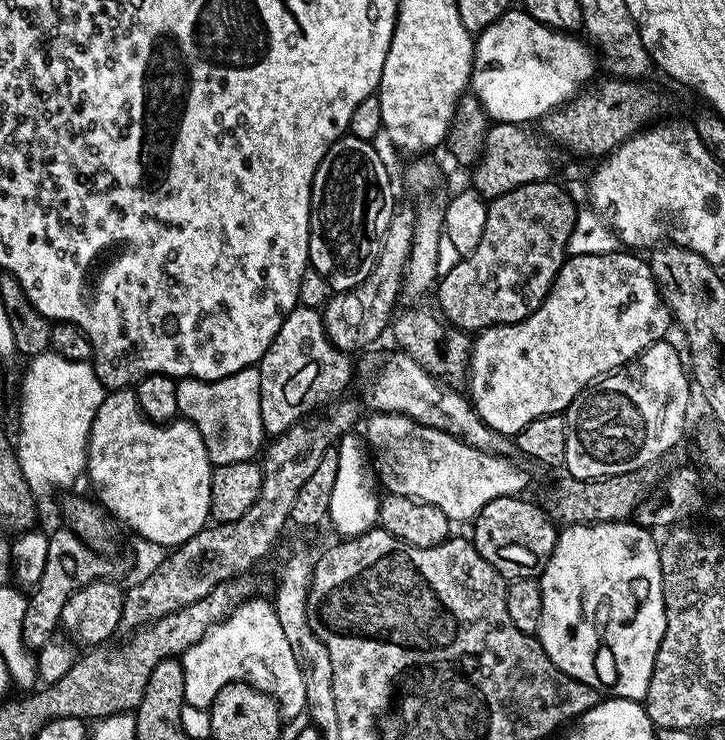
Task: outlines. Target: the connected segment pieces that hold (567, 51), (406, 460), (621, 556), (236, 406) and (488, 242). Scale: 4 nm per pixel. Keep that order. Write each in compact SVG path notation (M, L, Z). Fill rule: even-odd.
M526 11L504 12L502 18L498 18L498 22L486 26L486 30L482 30L475 37L470 92L480 100L481 107L493 121L521 126L527 125L527 120L539 121L547 112L552 112L565 102L571 101L572 97L581 91L582 86L589 83L587 80L595 74L596 64L598 68L598 60L593 49L583 39L576 39L580 38L554 28L547 28L542 22L530 18Z
M382 412L379 414L369 415L368 420L368 440L366 436L366 444L370 449L370 460L374 465L374 471L378 477L379 483L388 487L387 491L393 496L405 496L406 498L414 498L426 502L430 506L438 506L438 510L442 510L442 514L448 516L449 521L456 522L456 520L468 520L467 522L475 521L476 516L482 510L482 506L486 506L486 502L490 502L494 498L502 498L503 496L519 496L525 490L528 480L516 468L511 468L507 464L507 459L501 458L499 455L476 450L474 446L466 446L458 438L454 438L450 434L446 434L442 430L434 430L430 426L422 426L418 422L414 422L410 418L400 416L397 412Z
M627 520L602 522L601 524L570 524L559 529L554 546L554 554L550 554L550 562L546 562L544 571L538 579L542 590L542 622L538 639L550 662L558 666L566 674L578 678L578 682L586 682L586 686L594 686L601 694L617 700L643 701L650 686L650 674L654 670L654 658L658 654L658 646L666 630L666 614L664 613L664 575L660 569L660 544L652 537L653 533L641 524Z
M259 367L243 368L217 380L184 378L177 383L176 389L178 413L194 425L198 434L202 434L202 442L206 444L206 454L212 465L250 460L257 455L256 451L261 451L266 433L262 426Z
M551 179L535 180L506 194L495 196L490 201L486 230L482 230L482 242L478 242L478 250L474 250L472 256L461 258L458 266L450 270L450 274L440 276L435 289L435 303L452 327L476 334L485 328L495 328L497 324L517 324L519 320L525 320L527 316L543 308L548 291L552 289L556 275L565 262L578 211L577 201L568 193L567 187L563 183L552 183Z

